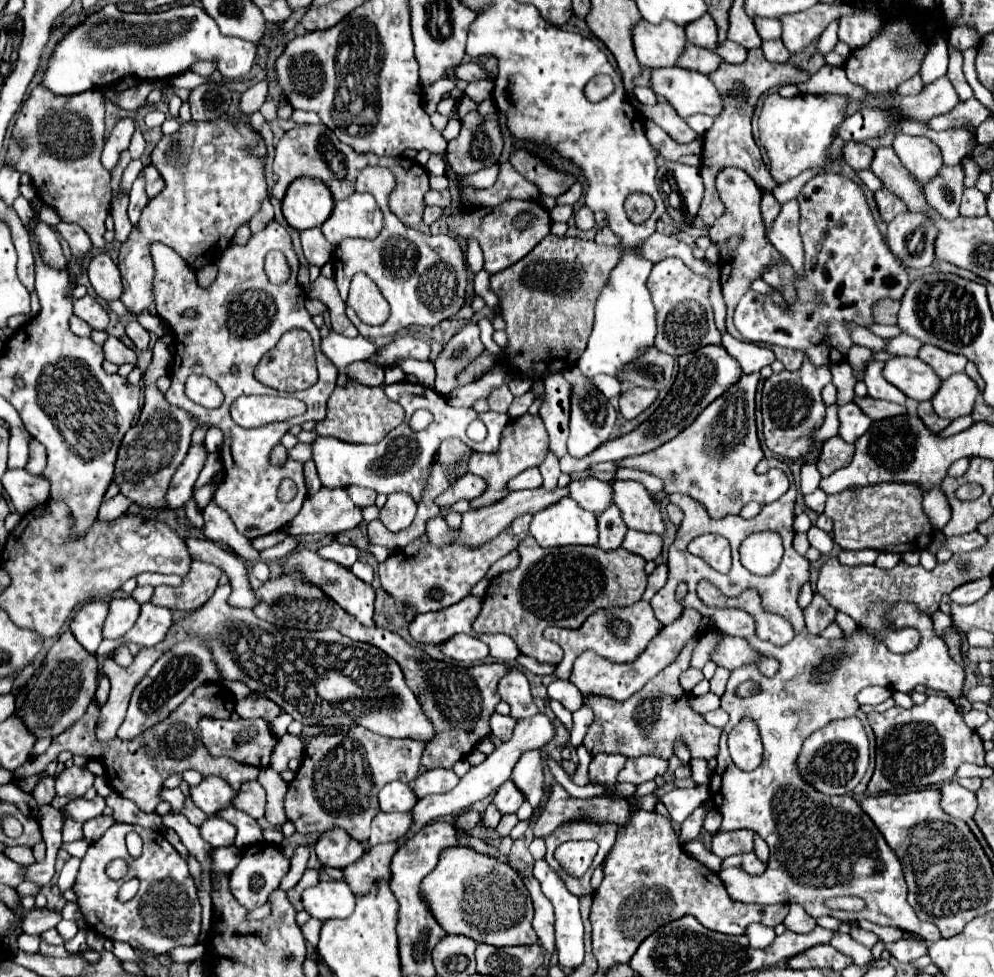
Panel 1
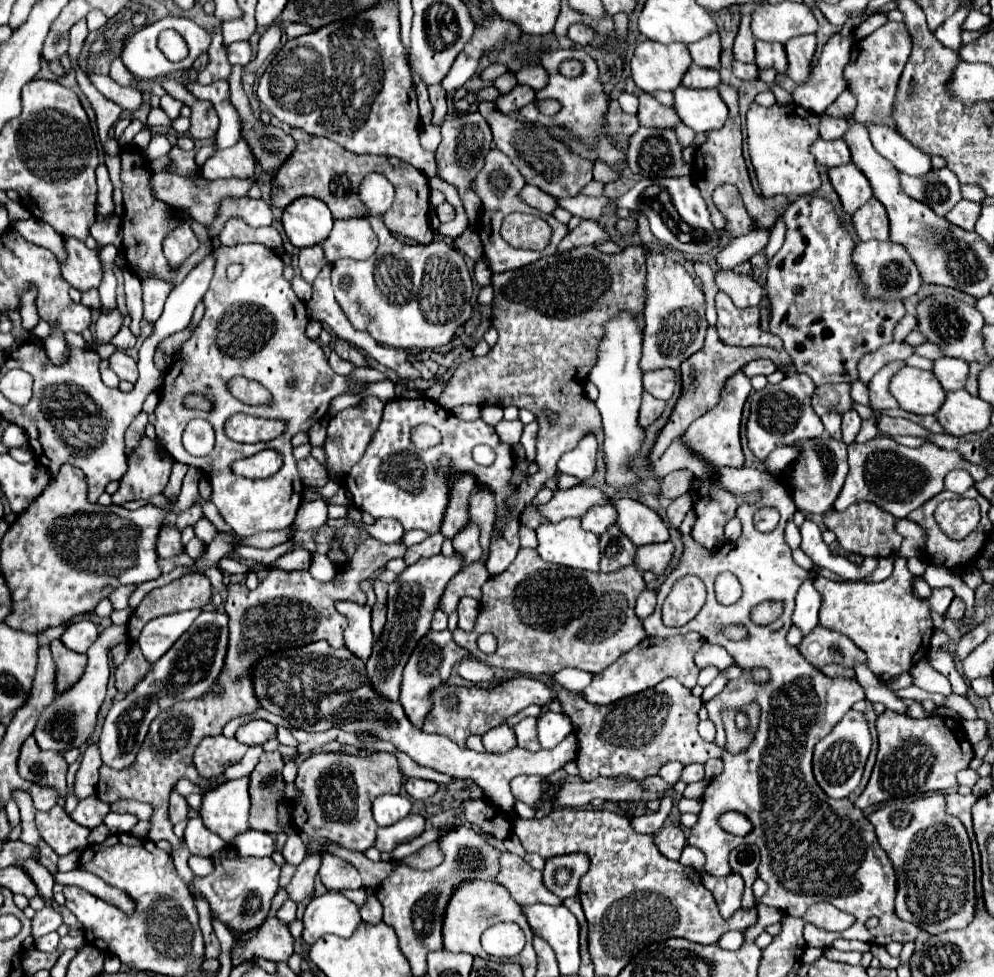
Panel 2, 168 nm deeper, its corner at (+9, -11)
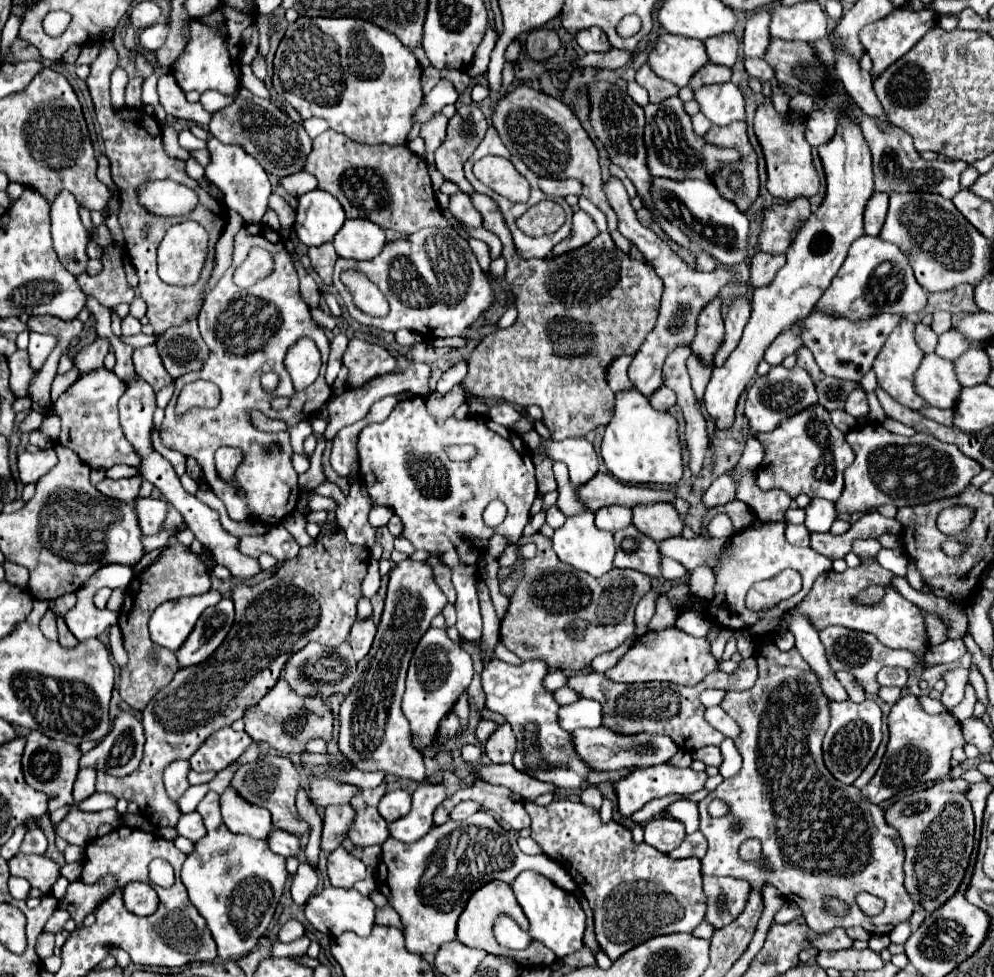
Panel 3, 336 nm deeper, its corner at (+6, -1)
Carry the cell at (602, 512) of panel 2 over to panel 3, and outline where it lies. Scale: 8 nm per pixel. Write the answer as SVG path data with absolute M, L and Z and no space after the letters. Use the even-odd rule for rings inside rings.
M625 506L601 508L601 510L595 512L595 524L597 524L601 530L615 532L617 528L631 524L631 510L625 508Z

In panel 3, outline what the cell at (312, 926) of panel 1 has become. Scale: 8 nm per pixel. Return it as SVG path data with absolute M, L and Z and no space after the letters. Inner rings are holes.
M301 862L297 874L293 876L293 884L291 884L293 902L297 906L303 906L307 902L307 898L317 890L317 882L319 882L317 872L307 862Z

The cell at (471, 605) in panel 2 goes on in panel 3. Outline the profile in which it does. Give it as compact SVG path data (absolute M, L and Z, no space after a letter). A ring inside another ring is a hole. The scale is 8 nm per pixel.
M411 396L401 400L385 422L367 424L361 430L359 466L361 482L373 506L389 506L405 526L403 536L417 550L443 556L443 562L453 572L453 586L457 590L455 626L463 638L479 638L481 614L475 590L479 550L473 546L473 538L489 538L495 532L521 534L529 522L529 508L537 496L537 480L525 444L517 450L511 430L479 414L465 420L449 416L445 426L439 426L429 414L425 400ZM447 444L473 444L477 454L467 462L453 462L443 452ZM491 500L501 500L507 506L507 516L497 528L489 528L481 516Z

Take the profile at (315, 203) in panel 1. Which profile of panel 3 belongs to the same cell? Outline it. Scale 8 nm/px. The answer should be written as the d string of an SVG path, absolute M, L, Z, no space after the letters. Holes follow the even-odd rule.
M323 190L303 194L295 214L295 232L305 246L321 246L331 242L345 222L341 204Z

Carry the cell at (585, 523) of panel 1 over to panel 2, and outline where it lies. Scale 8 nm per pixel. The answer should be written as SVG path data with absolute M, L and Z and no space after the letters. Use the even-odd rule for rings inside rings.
M566 518L558 524L542 524L536 534L536 550L542 560L562 564L566 568L582 568L590 572L600 570L600 538L586 532L578 518Z

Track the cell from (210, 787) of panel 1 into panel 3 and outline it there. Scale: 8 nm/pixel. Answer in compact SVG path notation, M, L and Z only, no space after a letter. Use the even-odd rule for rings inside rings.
M233 786L225 788L219 804L223 822L231 832L247 834L251 838L261 838L261 840L267 838L271 828L271 814L265 808L245 802L245 798L237 794Z

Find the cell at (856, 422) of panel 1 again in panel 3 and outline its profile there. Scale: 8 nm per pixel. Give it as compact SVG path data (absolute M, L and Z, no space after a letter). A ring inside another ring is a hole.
M861 388L853 390L853 392L849 394L849 398L847 398L845 412L851 414L851 416L855 416L855 418L861 418L861 416L867 416L867 410L869 410L869 406L867 406L865 392L863 392Z

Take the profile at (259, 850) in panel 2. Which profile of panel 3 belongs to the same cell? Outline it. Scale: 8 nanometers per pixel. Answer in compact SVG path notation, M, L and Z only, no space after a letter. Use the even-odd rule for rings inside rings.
M271 830L267 836L267 844L275 854L281 856L297 856L299 852L299 838L285 832L285 830Z

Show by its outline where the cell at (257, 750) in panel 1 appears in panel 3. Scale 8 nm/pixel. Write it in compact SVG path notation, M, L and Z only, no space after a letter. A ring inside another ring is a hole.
M225 726L201 744L201 748L189 760L189 764L195 772L219 772L231 762L235 762L249 744L251 736L247 732L235 732L233 728Z

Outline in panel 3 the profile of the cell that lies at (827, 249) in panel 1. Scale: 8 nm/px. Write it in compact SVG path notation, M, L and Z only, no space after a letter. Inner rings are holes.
M811 310L805 318L797 320L793 326L799 326L803 344L813 352L817 366L825 376L861 380L873 366L873 360L881 352L889 334L901 322L901 314L875 314L867 320L849 320L845 316L823 314L821 310Z

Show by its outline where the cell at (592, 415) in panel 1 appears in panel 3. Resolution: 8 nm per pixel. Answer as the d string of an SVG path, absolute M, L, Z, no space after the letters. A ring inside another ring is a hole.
M535 430L525 432L521 438L531 452L537 452L539 448L543 448L551 460L565 462L569 468L569 478L575 486L585 484L587 480L591 480L597 474L599 460L597 460L593 444L589 440L551 442L549 438L539 436Z

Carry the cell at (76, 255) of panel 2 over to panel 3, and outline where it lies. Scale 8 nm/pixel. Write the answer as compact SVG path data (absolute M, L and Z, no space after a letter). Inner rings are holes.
M61 192L51 206L51 234L61 264L73 276L83 274L89 262L89 234L79 220L79 204L69 192Z

